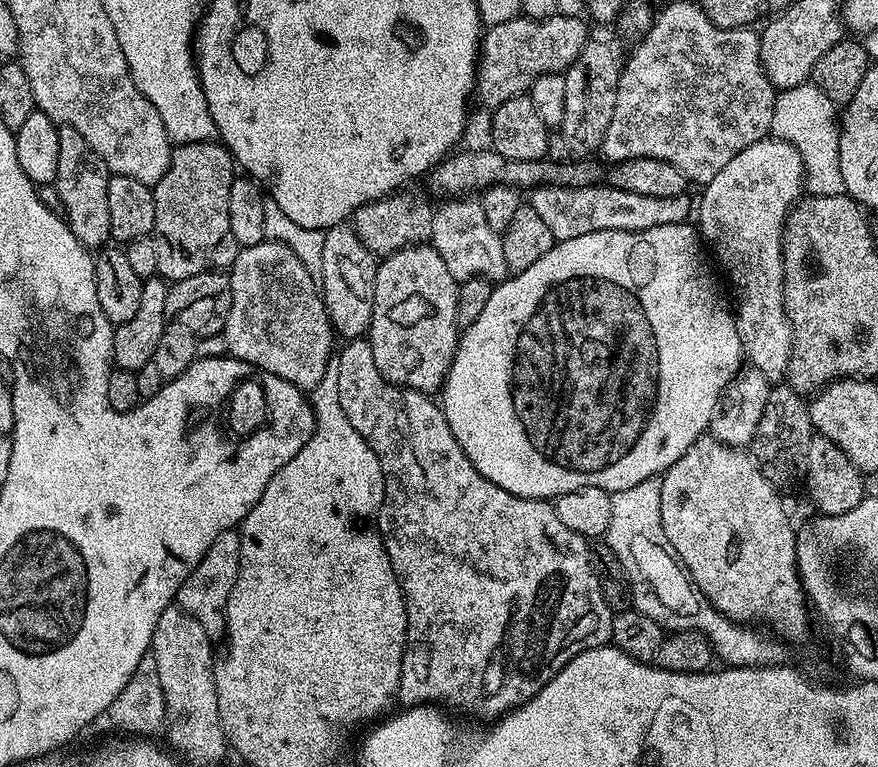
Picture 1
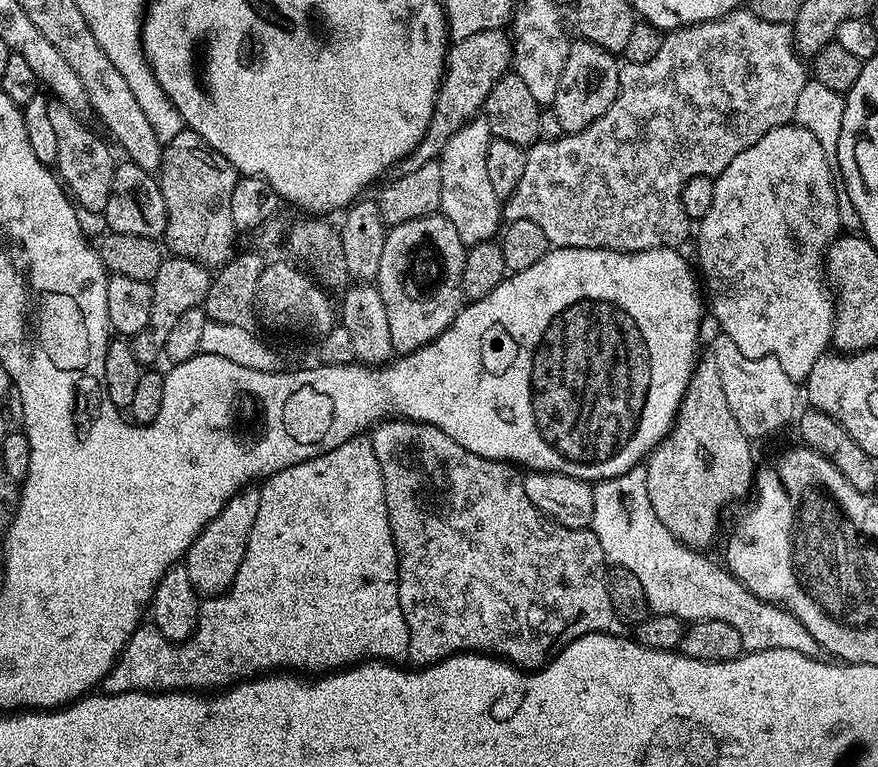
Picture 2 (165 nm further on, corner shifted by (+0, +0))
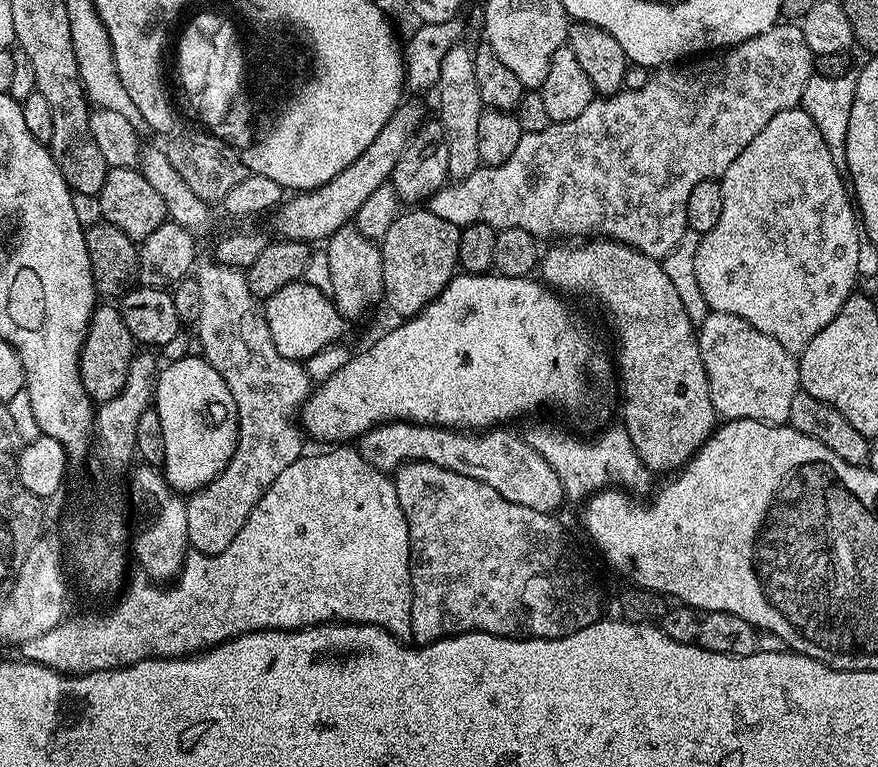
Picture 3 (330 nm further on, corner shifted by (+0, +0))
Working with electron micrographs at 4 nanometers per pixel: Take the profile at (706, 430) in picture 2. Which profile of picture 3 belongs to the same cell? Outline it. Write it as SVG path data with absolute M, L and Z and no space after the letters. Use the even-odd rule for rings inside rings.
M592 238L587 242L577 243L580 244L577 248L571 248L571 246L568 245L571 243L568 242L556 242L553 244L556 245L554 245L549 252L547 249L547 251L543 253L542 259L538 265L538 272L542 277L543 283L560 294L565 294L564 292L585 292L586 295L593 296L593 298L608 311L608 316L612 319L612 328L616 331L616 344L620 347L616 352L616 356L614 352L614 360L618 365L619 383L620 380L624 383L625 400L622 427L624 431L628 433L630 442L634 442L634 446L638 450L638 454L642 458L642 462L649 473L675 473L687 464L688 459L707 442L708 437L711 436L718 427L718 417L714 410L714 402L710 398L710 382L706 378L706 366L702 362L702 350L700 349L700 337L698 335L697 325L693 324L690 314L686 314L686 310L682 306L682 298L678 298L678 290L674 290L674 282L670 282L670 278L666 274L663 263L661 263L657 257L642 254L638 250L629 248L626 244L620 244L617 240L606 240L603 238Z

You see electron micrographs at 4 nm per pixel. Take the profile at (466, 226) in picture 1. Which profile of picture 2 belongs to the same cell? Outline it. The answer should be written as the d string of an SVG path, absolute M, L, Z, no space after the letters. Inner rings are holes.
M475 116L454 132L437 161L441 171L439 213L453 223L466 248L493 239L502 226L502 202L487 175L486 153L491 139L489 124L483 116Z

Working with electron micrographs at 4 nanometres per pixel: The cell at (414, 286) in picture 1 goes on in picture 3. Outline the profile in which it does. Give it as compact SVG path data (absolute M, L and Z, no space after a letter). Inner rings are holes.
M427 210L401 211L394 226L390 226L384 239L379 241L384 279L383 303L388 303L400 318L419 316L422 309L435 296L442 294L444 287L457 275L459 241L460 229L446 222L446 218L438 218L438 214Z

